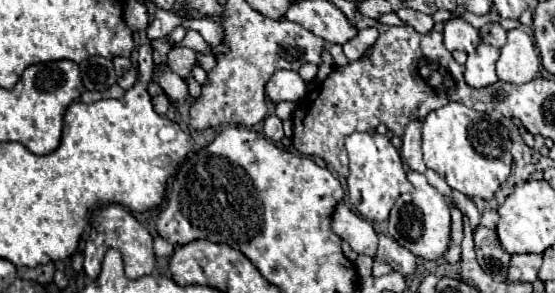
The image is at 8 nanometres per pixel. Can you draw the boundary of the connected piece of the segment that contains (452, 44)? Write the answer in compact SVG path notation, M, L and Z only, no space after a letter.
M450 19L444 27L444 43L448 51L474 51L474 47L480 43L480 33L476 27L462 19Z

